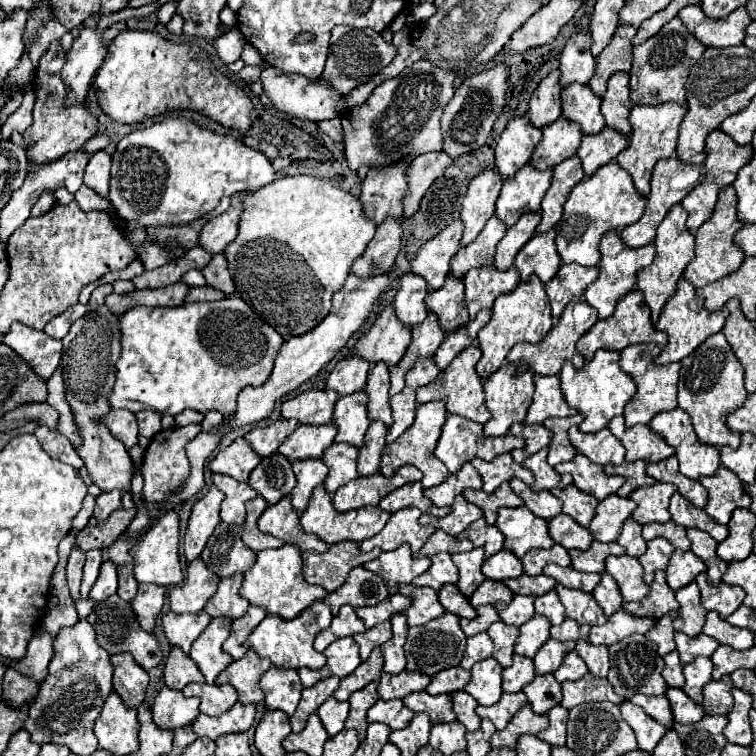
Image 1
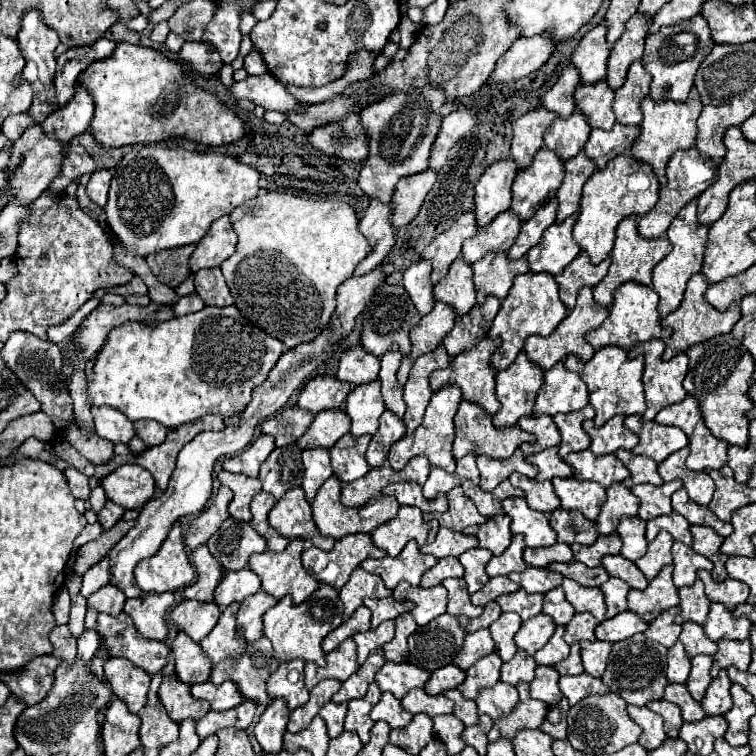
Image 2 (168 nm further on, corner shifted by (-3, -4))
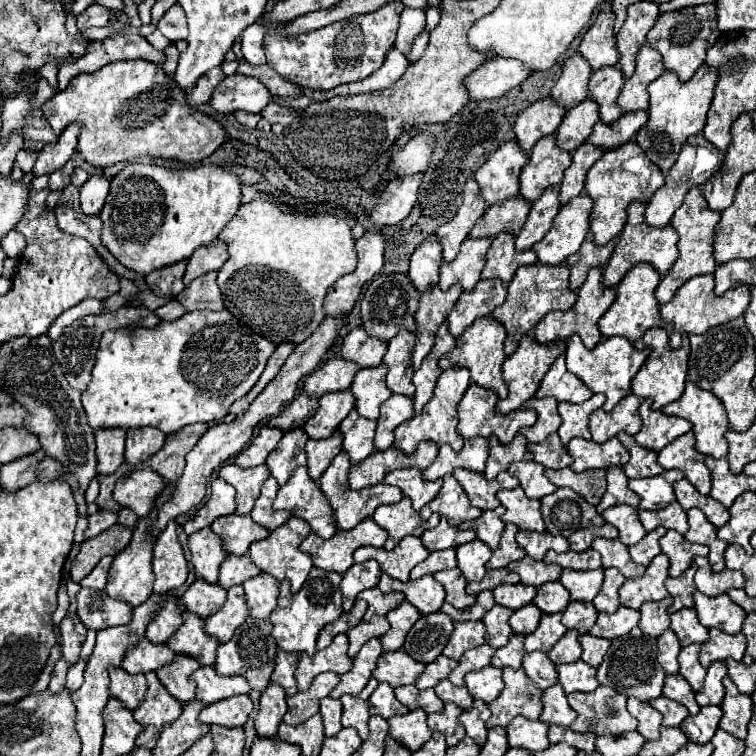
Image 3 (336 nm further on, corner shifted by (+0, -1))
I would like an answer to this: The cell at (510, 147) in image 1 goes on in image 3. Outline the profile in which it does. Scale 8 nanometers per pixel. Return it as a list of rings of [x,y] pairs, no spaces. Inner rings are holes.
[[[551,97],[539,99],[531,107],[523,109],[517,115],[517,121],[513,127],[519,147],[525,153],[531,153],[531,149],[541,137],[553,135],[559,129],[563,117],[565,117],[563,107],[559,107]]]

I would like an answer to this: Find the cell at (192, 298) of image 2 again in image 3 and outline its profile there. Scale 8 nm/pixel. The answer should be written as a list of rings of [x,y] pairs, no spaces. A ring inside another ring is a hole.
[[[177,299],[167,301],[163,307],[155,309],[155,315],[157,315],[161,321],[175,321],[175,319],[179,319],[183,313],[185,313],[185,309],[181,307],[181,303],[179,303]]]

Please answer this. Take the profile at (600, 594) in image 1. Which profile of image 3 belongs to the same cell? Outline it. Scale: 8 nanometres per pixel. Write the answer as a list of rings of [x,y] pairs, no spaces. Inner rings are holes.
[[[605,569],[605,581],[601,585],[601,591],[597,593],[597,597],[593,599],[597,611],[605,611],[605,613],[615,613],[621,605],[619,601],[619,587],[623,585],[625,577],[615,569]]]

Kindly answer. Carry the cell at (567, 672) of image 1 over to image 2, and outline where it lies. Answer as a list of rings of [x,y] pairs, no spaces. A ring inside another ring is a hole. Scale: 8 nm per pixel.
[[[574,644],[574,646],[572,646],[570,656],[568,656],[566,660],[562,660],[562,664],[556,666],[556,672],[562,674],[562,676],[566,676],[566,674],[576,676],[576,674],[582,674],[582,672],[584,672],[584,668],[582,668],[582,658],[580,658],[580,644]]]

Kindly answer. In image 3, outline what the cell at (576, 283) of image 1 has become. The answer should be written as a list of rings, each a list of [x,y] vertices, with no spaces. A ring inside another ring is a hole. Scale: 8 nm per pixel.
[[[587,239],[587,241],[583,241],[583,245],[581,245],[581,249],[577,253],[567,257],[567,265],[569,265],[569,271],[571,271],[569,287],[573,291],[577,291],[585,283],[587,271],[591,267],[603,267],[605,265],[609,255],[613,253],[615,243],[617,243],[617,239],[611,239],[607,245],[599,247],[591,239]]]

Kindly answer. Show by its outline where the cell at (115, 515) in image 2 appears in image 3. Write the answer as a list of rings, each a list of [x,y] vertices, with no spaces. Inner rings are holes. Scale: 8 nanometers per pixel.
[[[97,511],[93,515],[87,517],[87,529],[85,529],[85,539],[91,539],[91,537],[97,537],[99,533],[103,533],[105,529],[109,529],[111,525],[117,523],[117,515],[111,513],[111,511]]]

